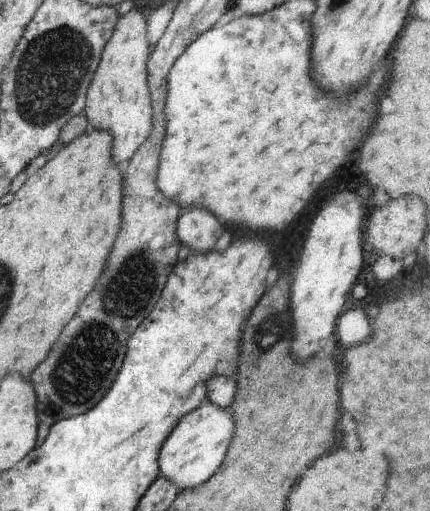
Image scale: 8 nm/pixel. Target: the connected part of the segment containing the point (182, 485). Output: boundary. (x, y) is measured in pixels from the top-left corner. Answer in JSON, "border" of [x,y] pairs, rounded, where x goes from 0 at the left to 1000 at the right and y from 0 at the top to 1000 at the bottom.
{"border":[[[477,783],[456,802],[426,814],[391,851],[367,890],[370,928],[409,949],[416,963],[463,953],[512,916],[547,841],[537,806]]]}

